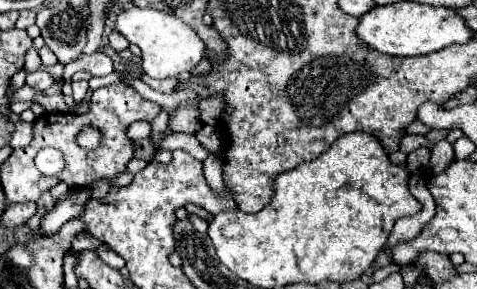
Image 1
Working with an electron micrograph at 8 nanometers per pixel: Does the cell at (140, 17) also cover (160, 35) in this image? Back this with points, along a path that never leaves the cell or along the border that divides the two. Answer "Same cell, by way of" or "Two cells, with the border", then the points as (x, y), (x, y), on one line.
Same cell, by way of (151, 25)

